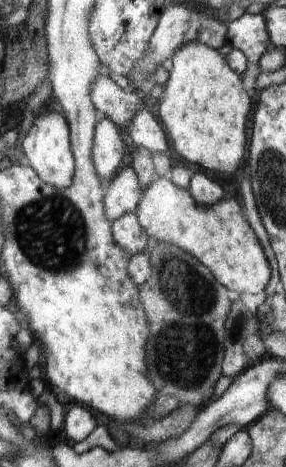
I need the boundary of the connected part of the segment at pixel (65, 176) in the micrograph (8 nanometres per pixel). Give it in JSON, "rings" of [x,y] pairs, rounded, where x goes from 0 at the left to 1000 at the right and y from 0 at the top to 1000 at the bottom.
{"rings":[[[157,236],[119,255],[112,272],[77,300],[77,325],[84,347],[101,353],[157,390],[185,396],[196,405],[245,403],[255,388],[259,336],[245,323],[245,300],[238,298],[238,263],[203,238]]]}

